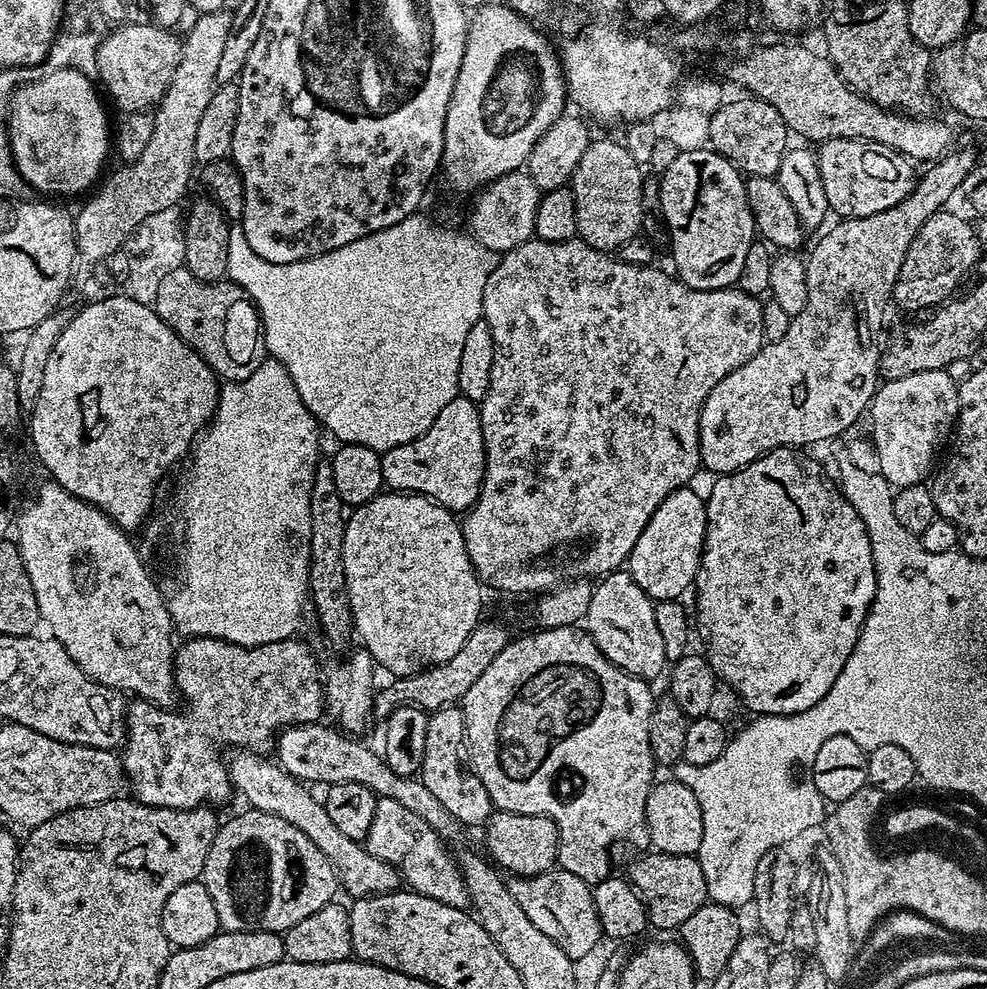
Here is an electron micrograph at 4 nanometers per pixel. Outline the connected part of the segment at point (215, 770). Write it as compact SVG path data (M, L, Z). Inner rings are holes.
M194 636L185 639L183 643L184 645L181 648L179 645L174 652L174 671L176 673L176 686L179 695L182 697L182 704L184 700L184 712L161 710L158 705L152 704L148 700L133 699L126 708L126 735L122 745L122 763L124 765L127 787L132 787L131 795L140 804L158 806L159 808L173 808L174 810L217 806L216 804L224 804L231 796L234 796L232 780L228 776L228 765L223 759L220 761L220 740L224 744L237 744L237 749L240 750L261 754L271 753L278 733L292 725L313 723L312 700L320 702L324 699L322 672L319 672L311 650L300 641L300 638L266 642L266 646L254 646L253 648L238 646L237 644L231 644L225 640L210 638L209 636Z

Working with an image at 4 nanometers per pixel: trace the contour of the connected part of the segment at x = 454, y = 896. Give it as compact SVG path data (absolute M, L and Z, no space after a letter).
M393 798L377 799L374 822L370 826L366 846L370 854L374 854L374 858L382 858L382 862L390 862L390 866L397 868L403 883L411 891L426 898L434 898L438 902L446 902L446 906L463 909L469 907L468 891L457 857L451 856L444 849L445 841L422 817L418 817Z

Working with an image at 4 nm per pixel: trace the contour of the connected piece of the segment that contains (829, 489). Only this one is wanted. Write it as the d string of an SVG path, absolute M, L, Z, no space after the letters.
M775 448L773 452L768 452L764 456L759 456L752 464L747 464L745 468L739 468L737 472L730 472L719 477L720 480L712 488L712 493L707 493L706 503L708 506L708 525L706 526L706 534L704 535L704 552L700 556L700 569L696 575L694 585L694 593L696 592L696 612L694 608L694 620L700 623L700 636L704 639L703 651L706 653L706 659L712 672L716 676L717 681L729 684L734 691L740 695L740 700L746 707L752 711L752 714L761 716L789 716L790 714L798 714L804 710L810 710L812 706L818 702L822 702L822 698L826 698L826 694L834 686L834 682L838 678L838 674L842 674L842 670L846 666L846 662L850 658L850 654L854 650L854 646L860 637L860 631L864 625L865 618L868 617L868 610L872 606L872 600L876 597L876 563L872 557L870 550L870 538L866 526L862 526L862 518L858 518L858 510L854 510L854 506L850 506L850 502L840 491L835 483L828 481L826 473L820 469L820 464L816 460L811 460L808 456L803 456L803 451L794 448Z

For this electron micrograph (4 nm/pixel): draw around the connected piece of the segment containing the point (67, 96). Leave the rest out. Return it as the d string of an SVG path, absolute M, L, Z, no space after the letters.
M53 69L49 71L48 76L36 81L29 81L13 93L13 97L9 103L8 116L8 134L9 144L12 150L13 164L16 169L22 174L23 178L31 187L40 193L42 192L56 192L58 194L76 194L84 191L98 176L106 158L107 152L110 152L110 145L112 142L112 132L110 124L108 128L108 118L104 110L104 106L94 88L95 83L87 76L84 76L78 71L72 69Z

